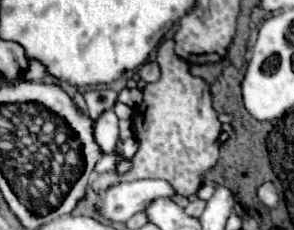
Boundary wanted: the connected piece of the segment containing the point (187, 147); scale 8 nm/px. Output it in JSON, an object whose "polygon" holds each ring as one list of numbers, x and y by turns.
{"polygon":[[172,38,164,40,158,46,158,56,160,64,160,80,146,84,144,86,144,102,134,110,132,114,132,126,134,126,134,136,138,140,138,152,132,158,132,170,128,174,116,176,116,172,106,172,106,174,94,174,92,176,92,188,96,192,102,192,102,188,108,188,114,184,114,180,140,180,140,178,156,178,156,180,166,180,178,194,182,196,192,196,198,192,198,188,204,182,204,174,218,162,218,134,220,134,220,122,216,118,216,112,212,108,210,100,210,90,208,84,202,78,196,78,188,72,186,60,178,58,172,46]]}

